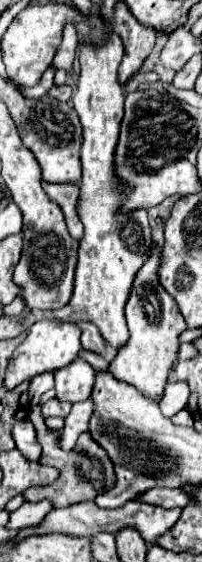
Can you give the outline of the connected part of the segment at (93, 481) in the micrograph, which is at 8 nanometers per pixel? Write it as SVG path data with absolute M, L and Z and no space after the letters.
M38 421L38 437L40 437L40 445L42 445L42 457L40 457L40 463L48 463L48 465L56 465L60 469L60 479L52 485L52 487L36 487L36 489L30 489L24 493L26 501L40 501L40 499L50 499L54 503L54 507L68 507L68 505L74 505L74 503L80 503L80 501L86 501L86 499L94 499L98 493L102 493L104 489L110 489L110 485L116 483L116 473L114 473L114 463L108 459L108 455L104 453L104 449L98 449L98 443L88 435L84 433L80 437L80 441L76 443L74 449L80 449L80 451L86 451L86 461L82 457L82 461L76 465L74 461L74 467L70 465L70 455L52 455L50 461L46 461L46 429L44 425Z

